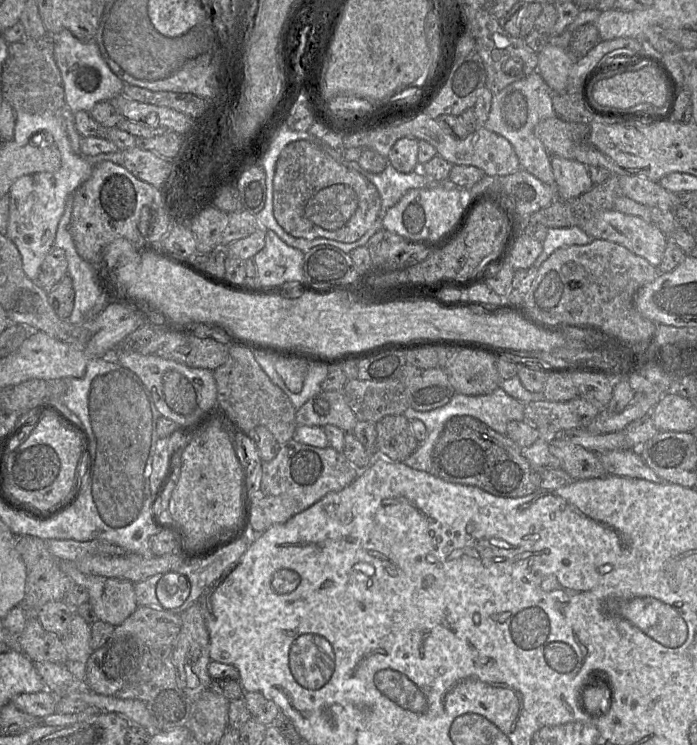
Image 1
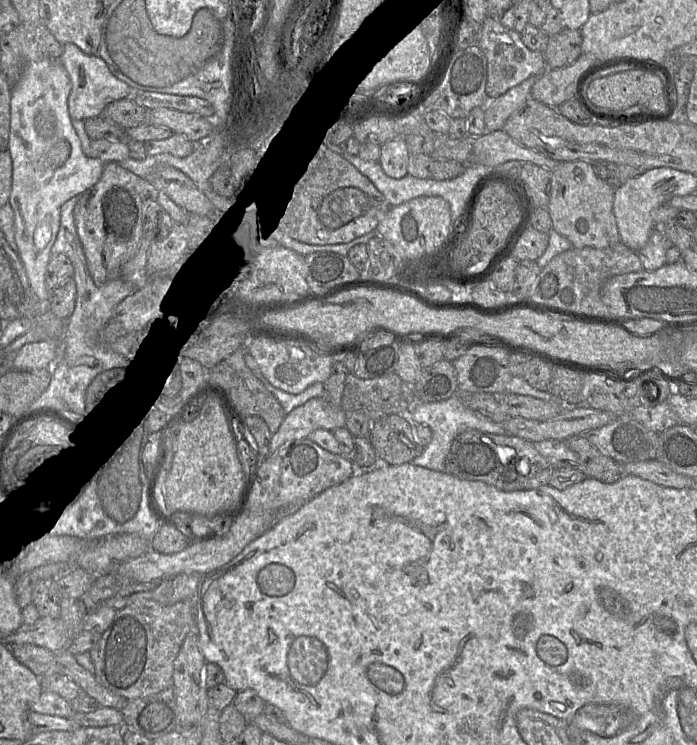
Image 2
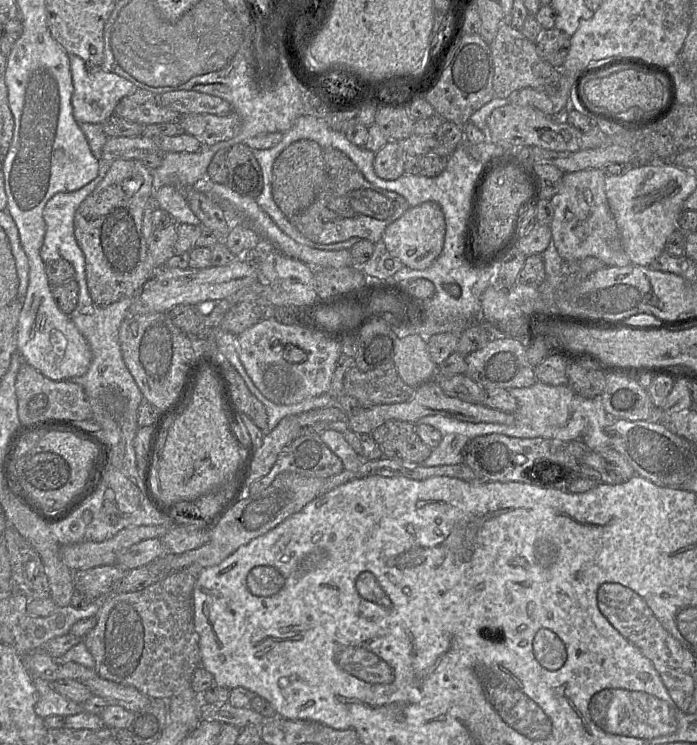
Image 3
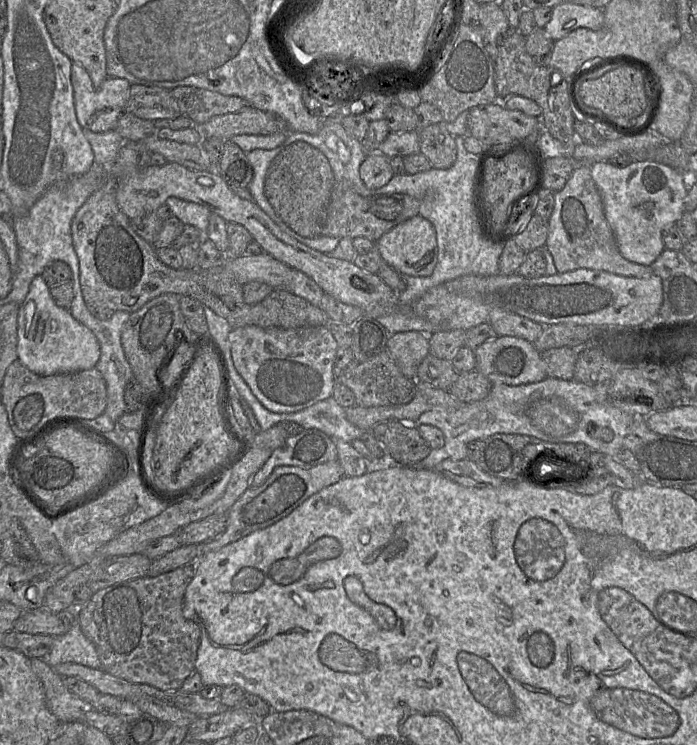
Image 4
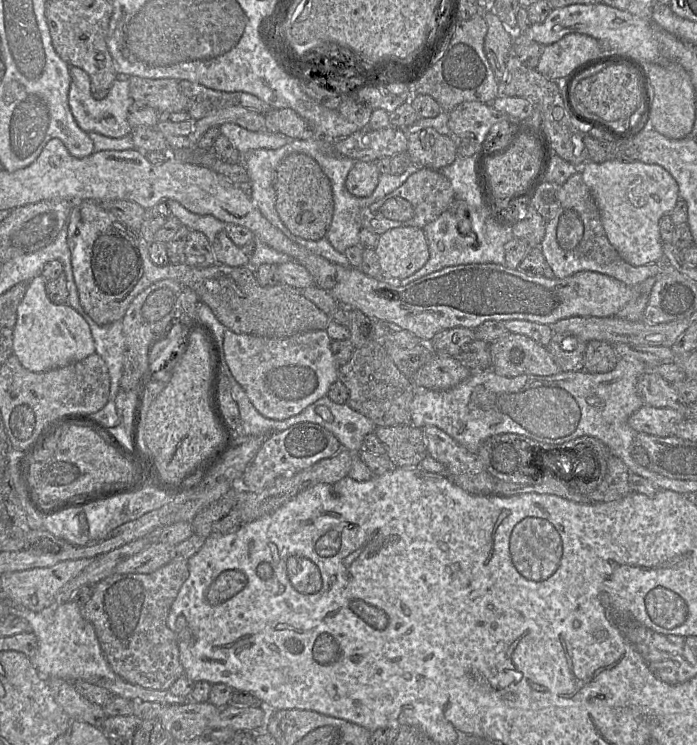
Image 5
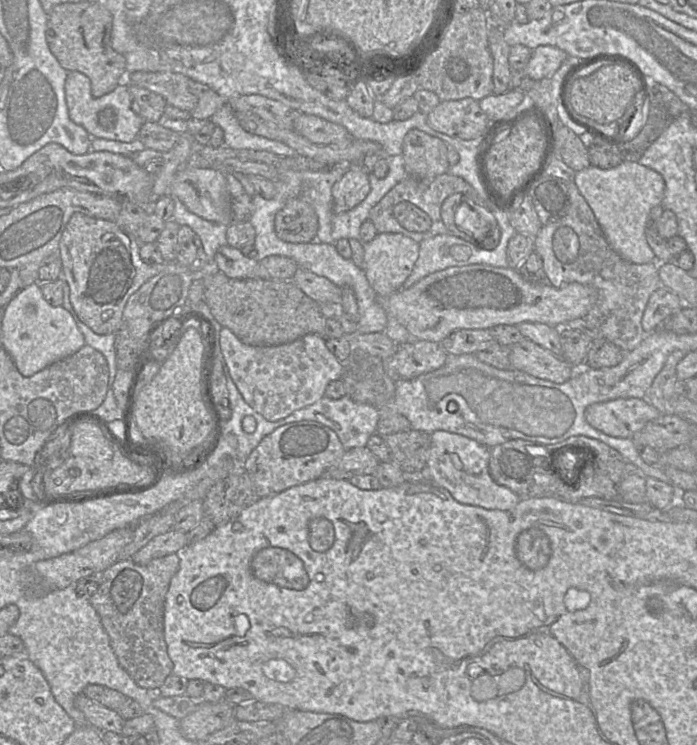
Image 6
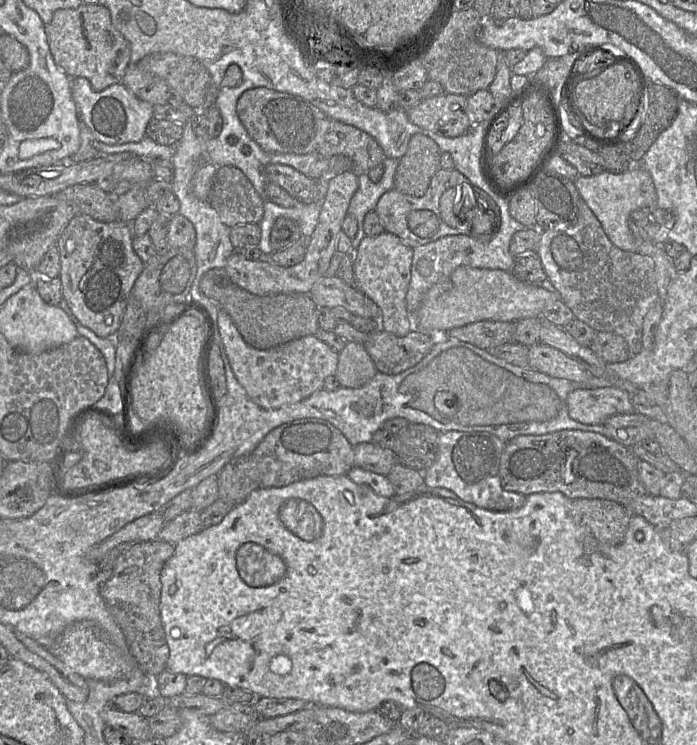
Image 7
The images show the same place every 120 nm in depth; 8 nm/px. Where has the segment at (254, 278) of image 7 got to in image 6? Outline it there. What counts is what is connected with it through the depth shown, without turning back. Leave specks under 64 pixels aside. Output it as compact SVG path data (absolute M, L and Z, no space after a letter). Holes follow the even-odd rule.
M350 168L332 187L334 214L341 214L358 205L370 189L368 174L360 168ZM221 246L215 255L215 266L229 278L252 279L265 277L265 270L255 259L244 256L240 249Z

